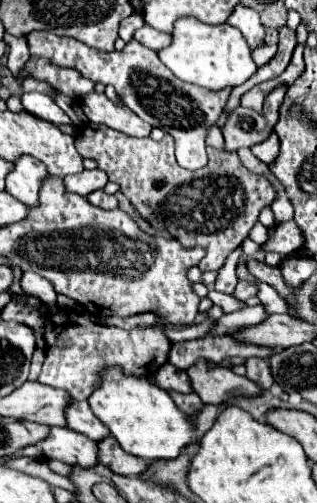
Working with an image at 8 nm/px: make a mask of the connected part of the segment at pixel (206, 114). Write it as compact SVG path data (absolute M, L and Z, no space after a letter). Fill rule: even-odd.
M31 32L29 36L31 56L45 56L57 66L77 68L85 78L93 82L115 86L119 98L125 102L127 108L131 108L139 118L143 118L151 126L169 132L175 138L175 156L179 166L187 170L197 170L207 164L205 134L223 112L231 90L213 92L177 80L177 76L173 76L167 70L167 66L157 58L157 52L145 48L137 40L131 40L121 52L99 52L83 42L77 42L73 38L61 38L51 32Z

